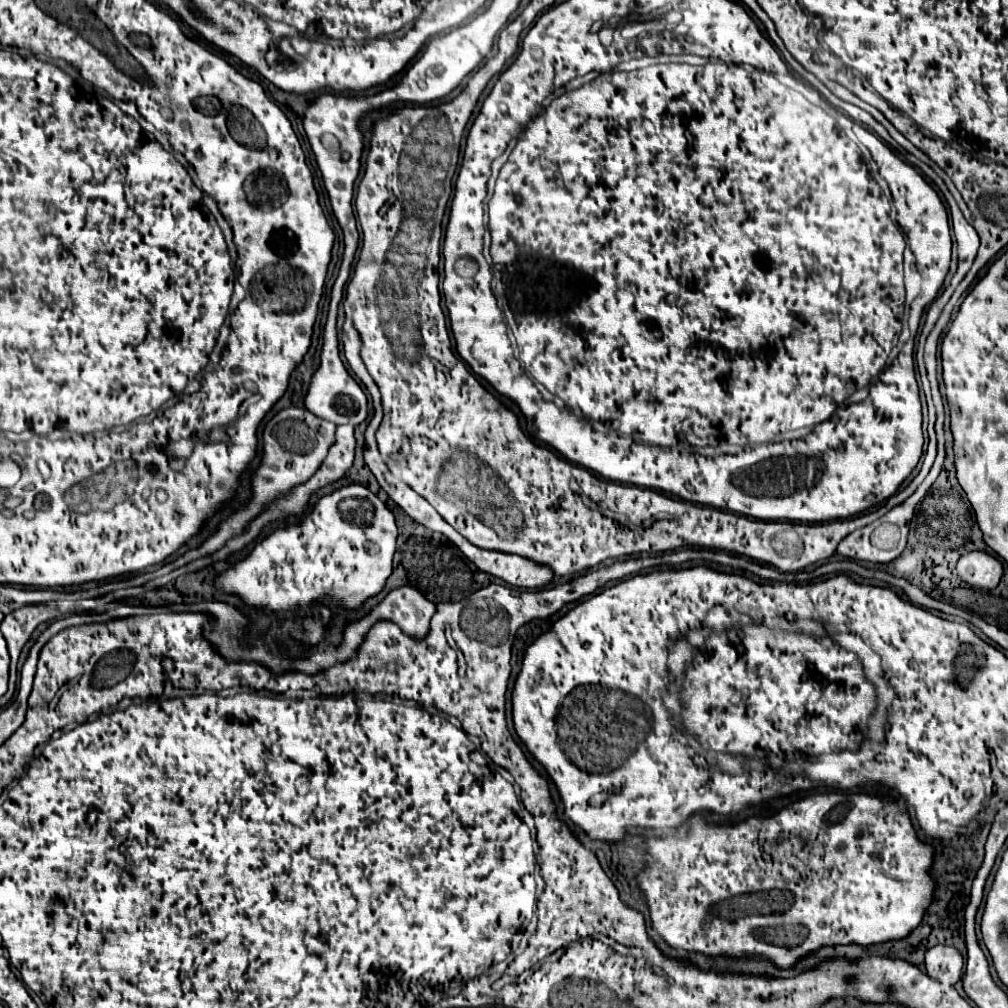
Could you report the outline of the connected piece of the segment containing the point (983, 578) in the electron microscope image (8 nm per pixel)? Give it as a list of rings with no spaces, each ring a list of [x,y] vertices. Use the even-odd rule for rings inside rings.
[[[972,551],[960,557],[956,571],[958,577],[972,587],[994,589],[1002,577],[1002,563],[984,551]]]

